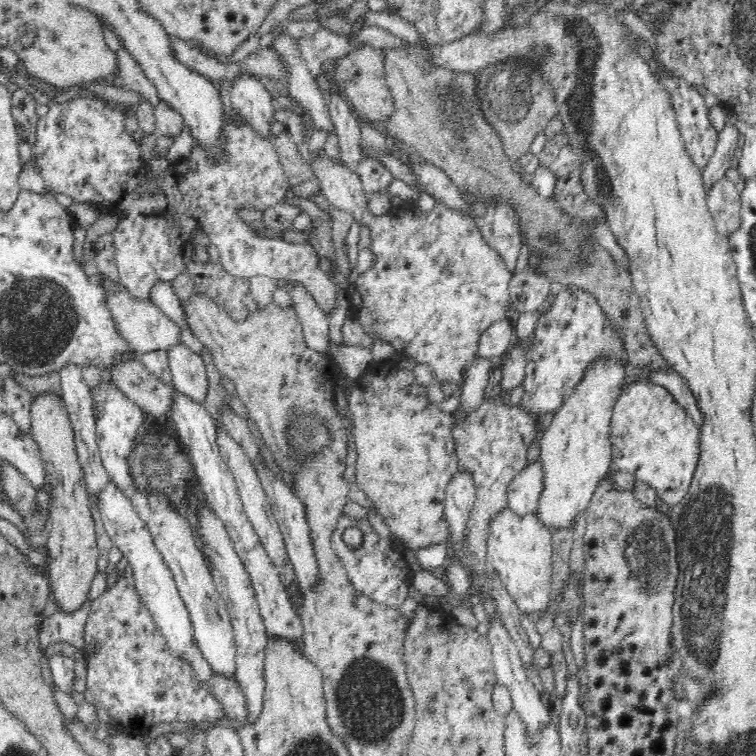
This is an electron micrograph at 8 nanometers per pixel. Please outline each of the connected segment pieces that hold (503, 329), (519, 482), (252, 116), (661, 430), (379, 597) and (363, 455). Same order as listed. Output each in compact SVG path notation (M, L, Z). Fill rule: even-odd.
M508 318L498 320L481 332L478 355L496 361L502 359L514 342L514 332Z
M540 460L527 465L512 479L508 487L507 506L517 516L530 514L538 508L544 486L544 471Z
M242 73L231 80L230 100L232 106L252 125L256 135L274 139L270 135L270 123L274 121L272 96L264 87L264 80L252 73Z
M638 380L621 390L611 416L612 465L651 486L665 510L683 500L700 456L700 428L666 388Z
M342 514L338 520L336 529L332 532L331 545L336 555L340 557L350 583L354 585L354 588L360 594L368 597L371 601L376 602L376 604L380 603L386 608L393 609L398 608L406 600L408 587L411 585L410 568L406 566L406 562L402 560L400 552L398 552L398 549L395 549L393 543L382 538L369 524L363 526L358 521L356 522L352 518ZM352 526L364 527L364 544L356 549L346 547L344 539L342 539L344 529Z
M392 351L394 355L390 359L370 362L366 373L358 378L347 398L357 452L355 482L373 502L394 536L415 551L447 543L449 539L444 499L446 486L457 472L455 442L451 433L453 415L431 402L426 395L427 389L415 382L414 367L418 362L411 356Z

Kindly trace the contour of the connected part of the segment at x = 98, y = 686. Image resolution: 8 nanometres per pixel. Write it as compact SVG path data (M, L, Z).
M128 564L125 568L125 573L116 580L114 586L105 590L91 604L91 610L88 613L84 628L84 648L82 649L84 651L84 658L87 660L87 688L94 694L97 704L108 710L110 717L116 719L116 725L118 725L119 730L135 736L146 736L152 726L164 722L196 722L196 724L200 724L200 722L220 721L225 716L222 705L213 697L207 686L195 677L192 665L185 658L174 656L173 652L168 648L166 639L157 629L157 624L153 621L153 616L148 612L147 606L137 593L133 579L133 570L134 568Z

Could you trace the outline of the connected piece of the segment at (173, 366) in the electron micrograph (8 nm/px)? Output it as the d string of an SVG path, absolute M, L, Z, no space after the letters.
M178 343L167 352L167 359L176 392L203 404L208 392L203 358L184 343Z

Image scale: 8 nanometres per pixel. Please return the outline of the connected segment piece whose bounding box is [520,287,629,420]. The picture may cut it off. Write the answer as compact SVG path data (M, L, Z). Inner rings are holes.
M569 287L556 295L552 306L542 311L534 333L527 349L525 378L522 382L524 393L520 403L534 416L534 420L546 412L555 413L582 382L587 368L596 359L606 356L629 364L621 333L613 328L594 295L578 287Z

